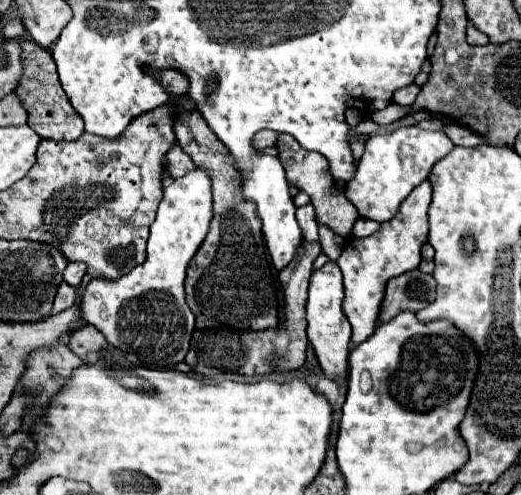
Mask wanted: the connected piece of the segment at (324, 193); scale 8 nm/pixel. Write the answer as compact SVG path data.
M278 133L276 149L278 149L278 159L280 159L280 163L282 163L284 171L286 171L286 181L290 185L294 185L298 191L304 191L304 193L310 195L312 205L316 209L318 225L324 225L324 227L332 229L336 235L346 237L346 233L352 231L352 227L354 227L354 223L358 219L358 211L354 211L354 205L342 193L338 193L338 195L332 193L334 179L330 175L328 161L320 153L302 149L300 143L292 135L288 135L288 133Z

